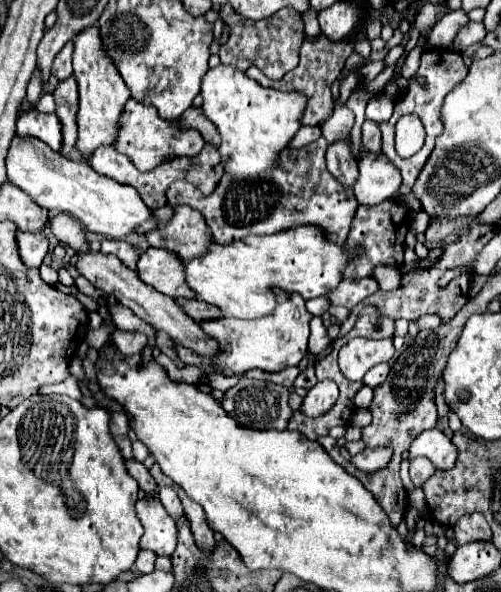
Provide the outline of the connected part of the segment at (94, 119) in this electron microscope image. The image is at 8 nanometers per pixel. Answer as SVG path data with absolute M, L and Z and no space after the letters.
M88 27L80 35L76 35L72 59L80 93L76 151L88 159L90 151L96 151L100 145L114 145L114 137L118 137L118 119L122 117L126 99L130 99L130 89L118 75L112 59L106 57L106 53L102 51L98 27Z

